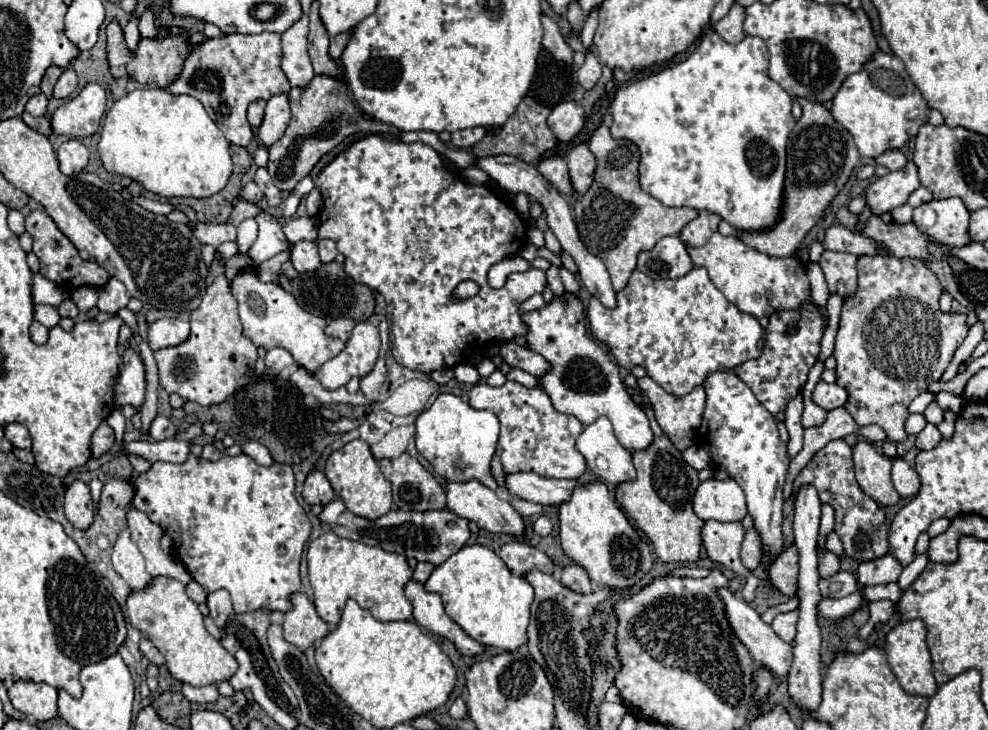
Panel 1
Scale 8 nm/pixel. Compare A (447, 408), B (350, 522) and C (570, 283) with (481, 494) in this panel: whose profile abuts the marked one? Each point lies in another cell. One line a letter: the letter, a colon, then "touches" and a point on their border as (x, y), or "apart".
A: touches (470, 480)
B: touches (458, 515)
C: apart

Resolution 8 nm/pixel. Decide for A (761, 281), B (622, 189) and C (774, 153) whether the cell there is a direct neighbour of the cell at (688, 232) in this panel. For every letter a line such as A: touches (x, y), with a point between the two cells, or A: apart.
A: touches (704, 244)
B: touches (688, 223)
C: touches (713, 212)

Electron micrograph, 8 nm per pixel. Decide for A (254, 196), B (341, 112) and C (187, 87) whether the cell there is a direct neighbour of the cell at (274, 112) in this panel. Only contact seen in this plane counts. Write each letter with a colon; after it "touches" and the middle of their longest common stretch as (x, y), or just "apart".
A: apart
B: touches (288, 122)
C: touches (275, 95)

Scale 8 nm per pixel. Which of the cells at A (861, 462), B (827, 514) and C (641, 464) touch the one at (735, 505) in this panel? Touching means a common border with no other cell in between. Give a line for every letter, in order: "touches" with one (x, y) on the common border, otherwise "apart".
A: apart
B: apart
C: touches (692, 504)

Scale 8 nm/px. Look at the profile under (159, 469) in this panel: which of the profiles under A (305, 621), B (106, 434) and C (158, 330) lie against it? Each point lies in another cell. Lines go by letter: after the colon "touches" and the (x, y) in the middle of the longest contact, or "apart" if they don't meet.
A: touches (291, 601)
B: apart
C: apart

